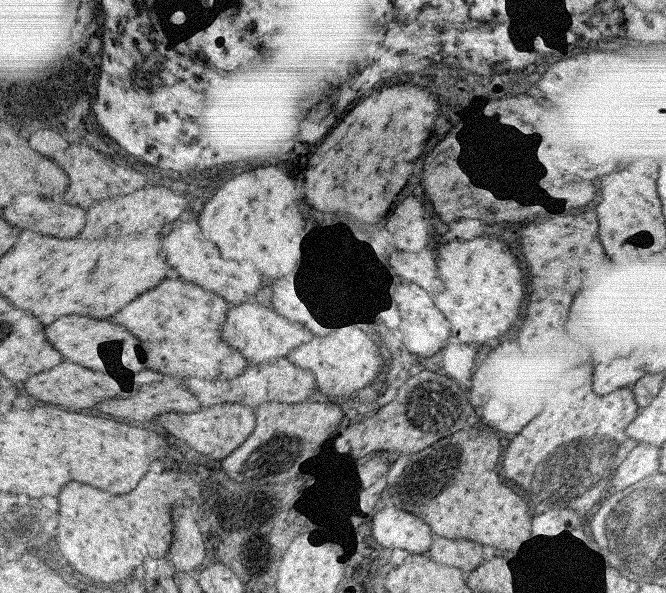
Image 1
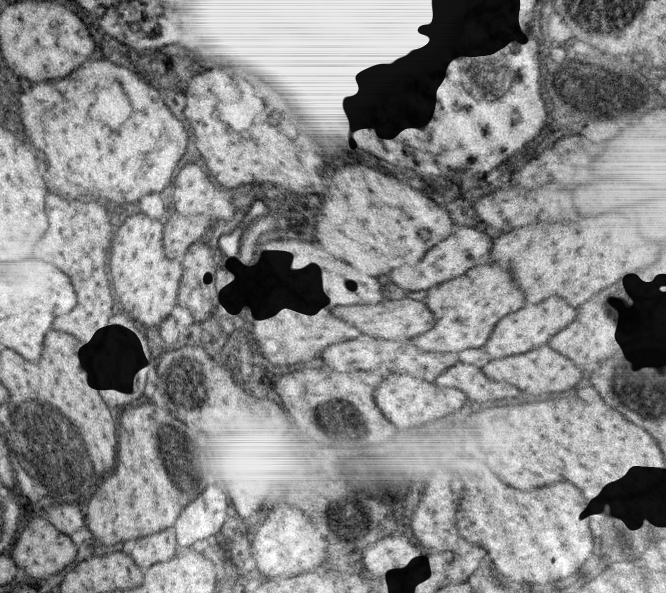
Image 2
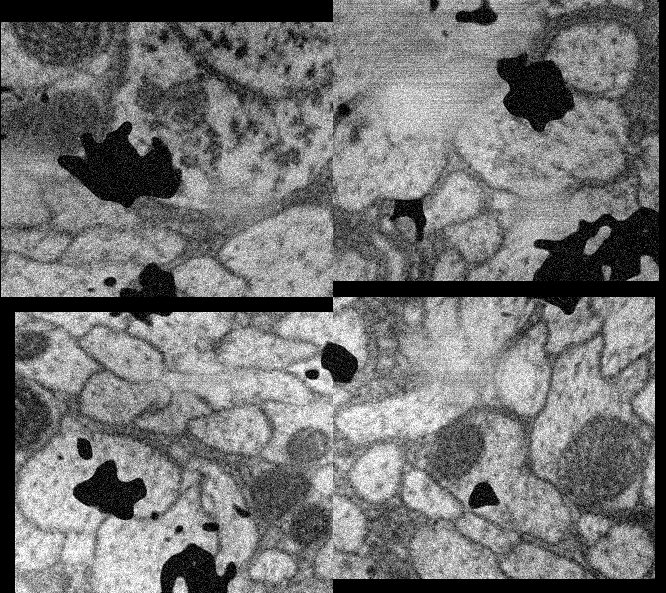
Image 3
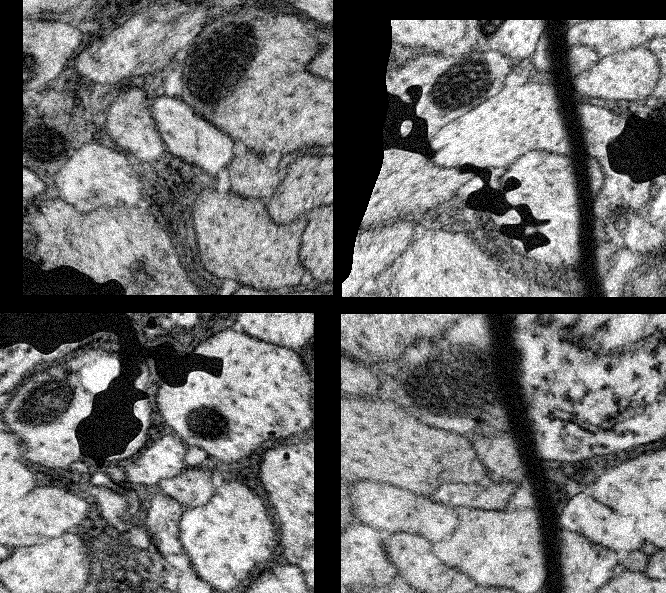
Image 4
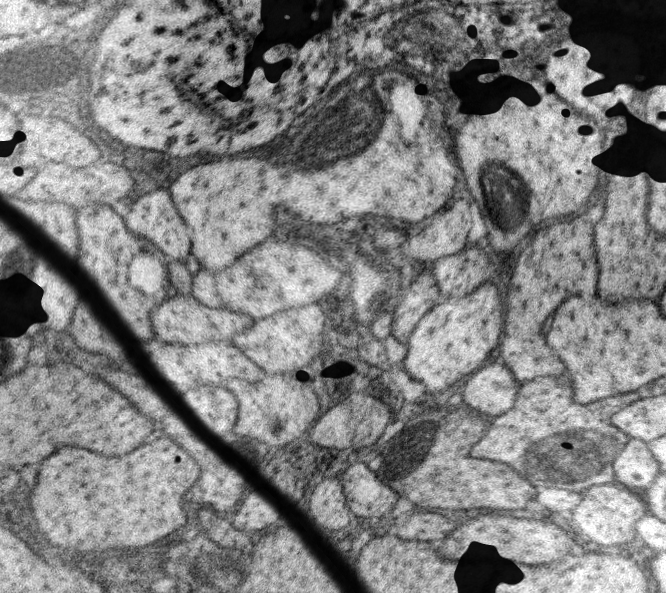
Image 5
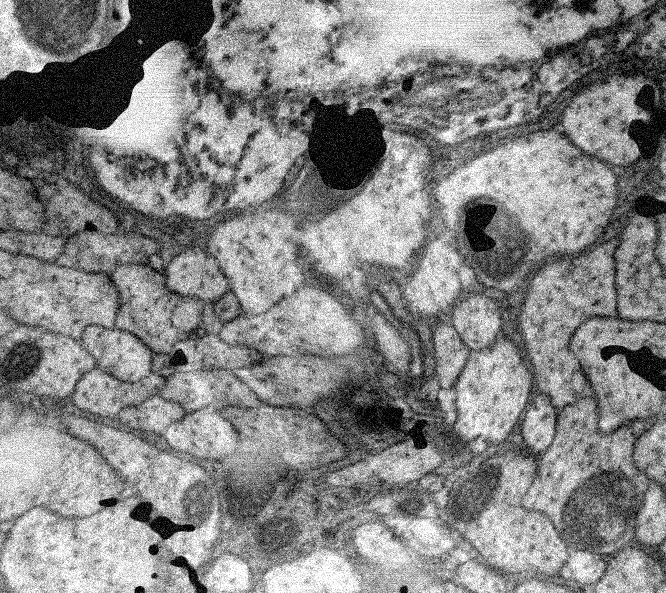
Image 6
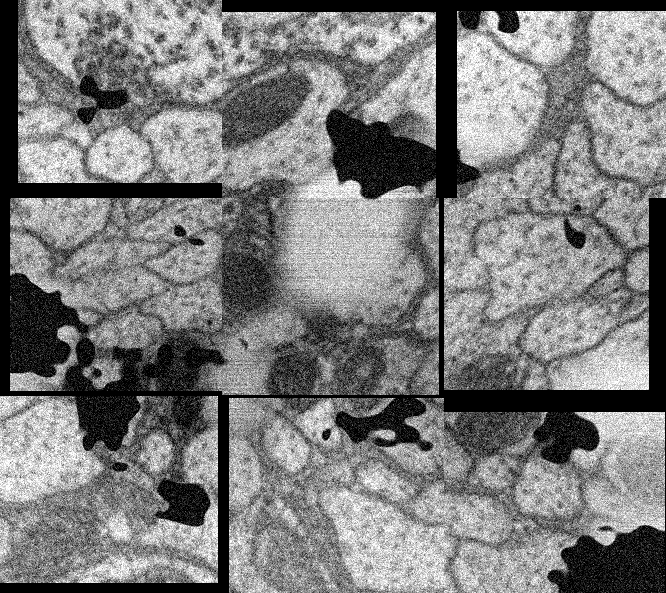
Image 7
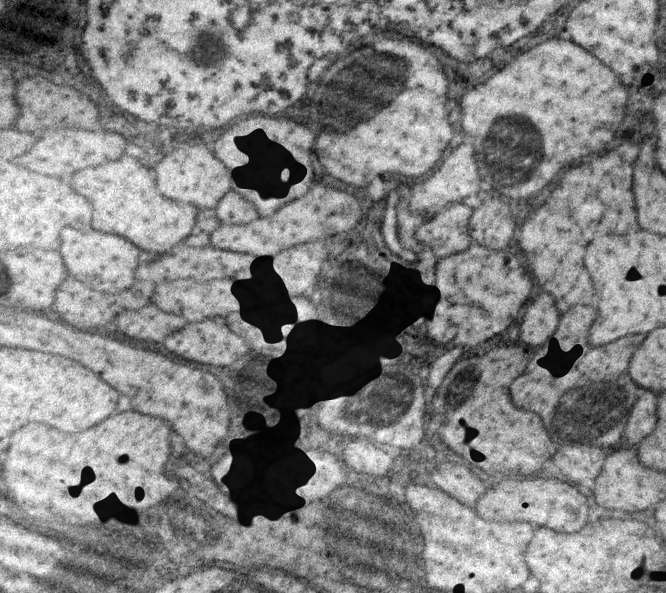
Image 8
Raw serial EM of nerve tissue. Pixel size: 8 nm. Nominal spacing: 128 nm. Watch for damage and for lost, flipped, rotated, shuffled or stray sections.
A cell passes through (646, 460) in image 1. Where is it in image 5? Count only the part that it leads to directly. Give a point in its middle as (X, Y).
(636, 470)

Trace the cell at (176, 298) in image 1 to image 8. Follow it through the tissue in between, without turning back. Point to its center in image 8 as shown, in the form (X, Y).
(127, 197)

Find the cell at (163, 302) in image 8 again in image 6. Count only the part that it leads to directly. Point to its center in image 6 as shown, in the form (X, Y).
(216, 389)

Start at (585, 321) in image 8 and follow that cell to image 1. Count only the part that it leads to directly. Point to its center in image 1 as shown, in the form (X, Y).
(568, 455)

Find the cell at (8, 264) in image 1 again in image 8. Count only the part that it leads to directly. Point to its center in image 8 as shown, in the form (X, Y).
(8, 208)

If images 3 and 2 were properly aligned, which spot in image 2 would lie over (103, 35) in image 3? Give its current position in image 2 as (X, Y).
(565, 2)

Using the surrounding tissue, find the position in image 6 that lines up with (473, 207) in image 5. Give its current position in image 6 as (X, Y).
(461, 244)

